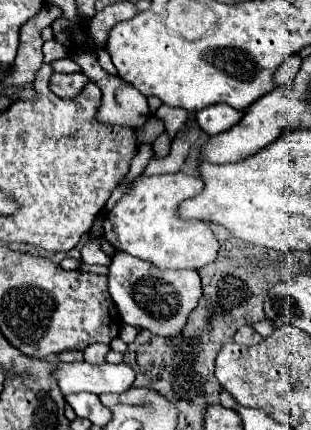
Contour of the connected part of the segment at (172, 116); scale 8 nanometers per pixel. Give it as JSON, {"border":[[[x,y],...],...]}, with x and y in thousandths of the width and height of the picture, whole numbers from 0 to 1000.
{"border":[[[518,242],[518,251],[498,260],[498,270],[511,270],[511,274],[524,279],[524,288],[531,288],[531,298],[537,298],[537,312],[543,312],[543,321],[556,326],[563,312],[576,307],[576,298],[601,284],[608,260],[595,260],[588,251],[556,251],[556,247]]]}

